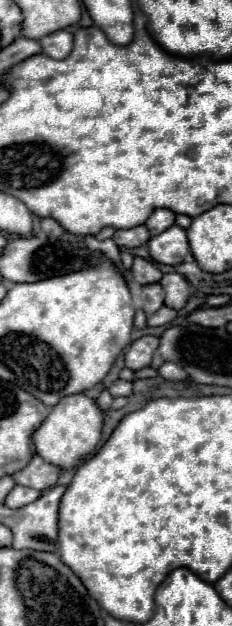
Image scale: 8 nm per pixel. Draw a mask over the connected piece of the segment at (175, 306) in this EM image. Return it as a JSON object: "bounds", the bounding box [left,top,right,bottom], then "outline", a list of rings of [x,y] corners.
{"bounds":[160,272,190,310],"outline":[[[170,272],[170,274],[164,274],[162,280],[160,280],[164,292],[166,292],[166,300],[164,300],[164,306],[172,308],[172,310],[180,310],[184,308],[186,300],[190,298],[190,286],[186,282],[184,276],[176,274],[176,272]]]}

